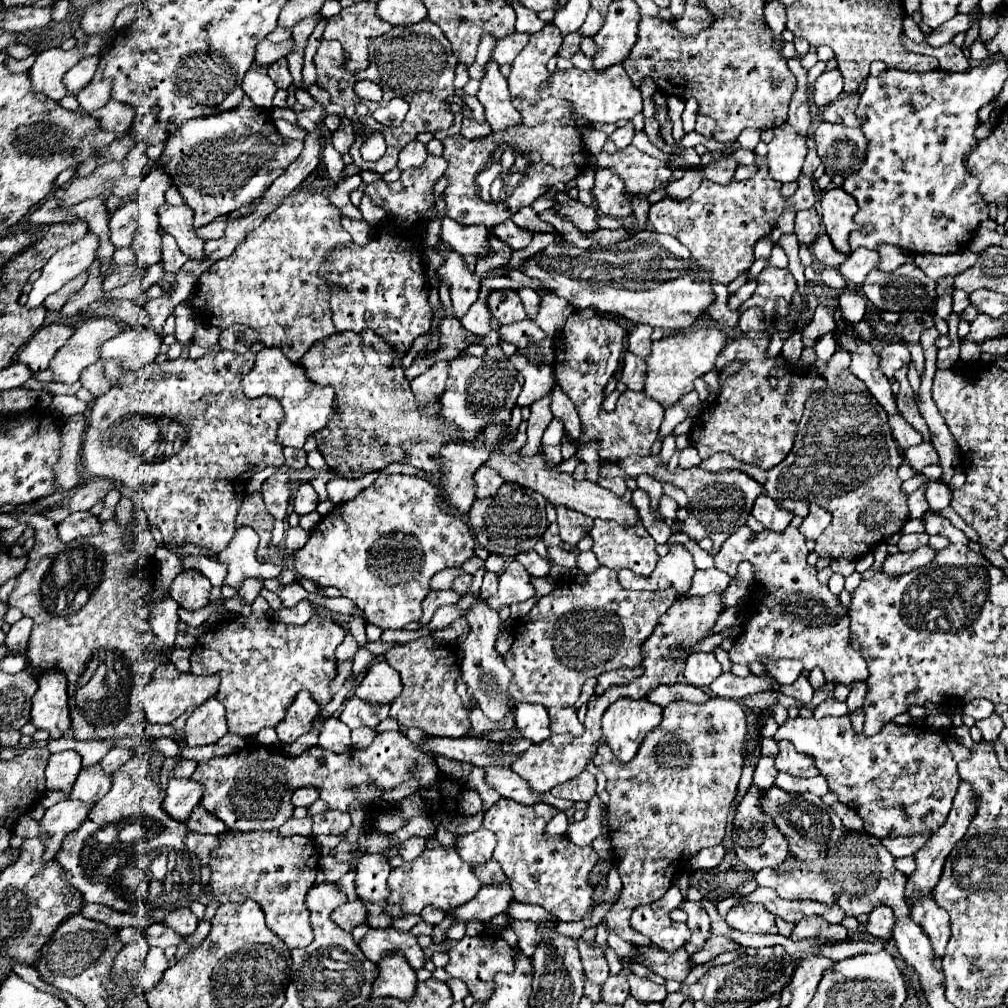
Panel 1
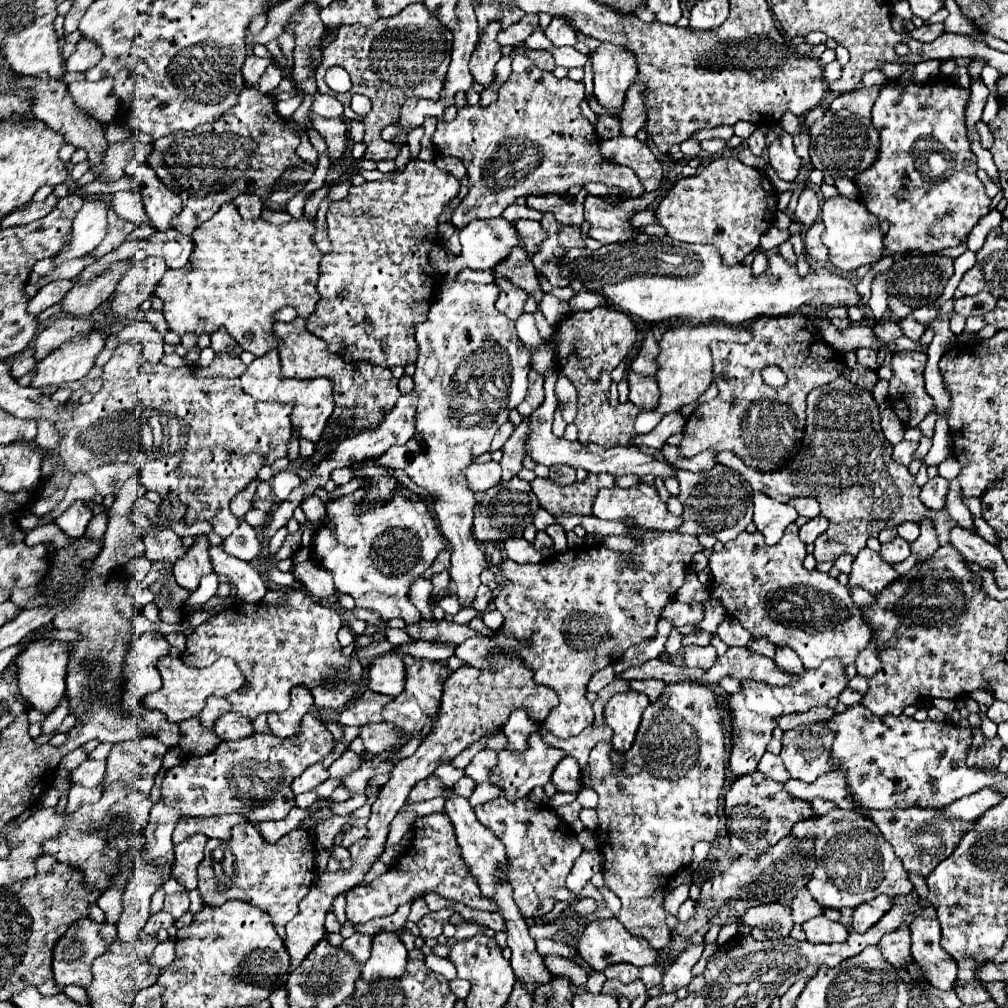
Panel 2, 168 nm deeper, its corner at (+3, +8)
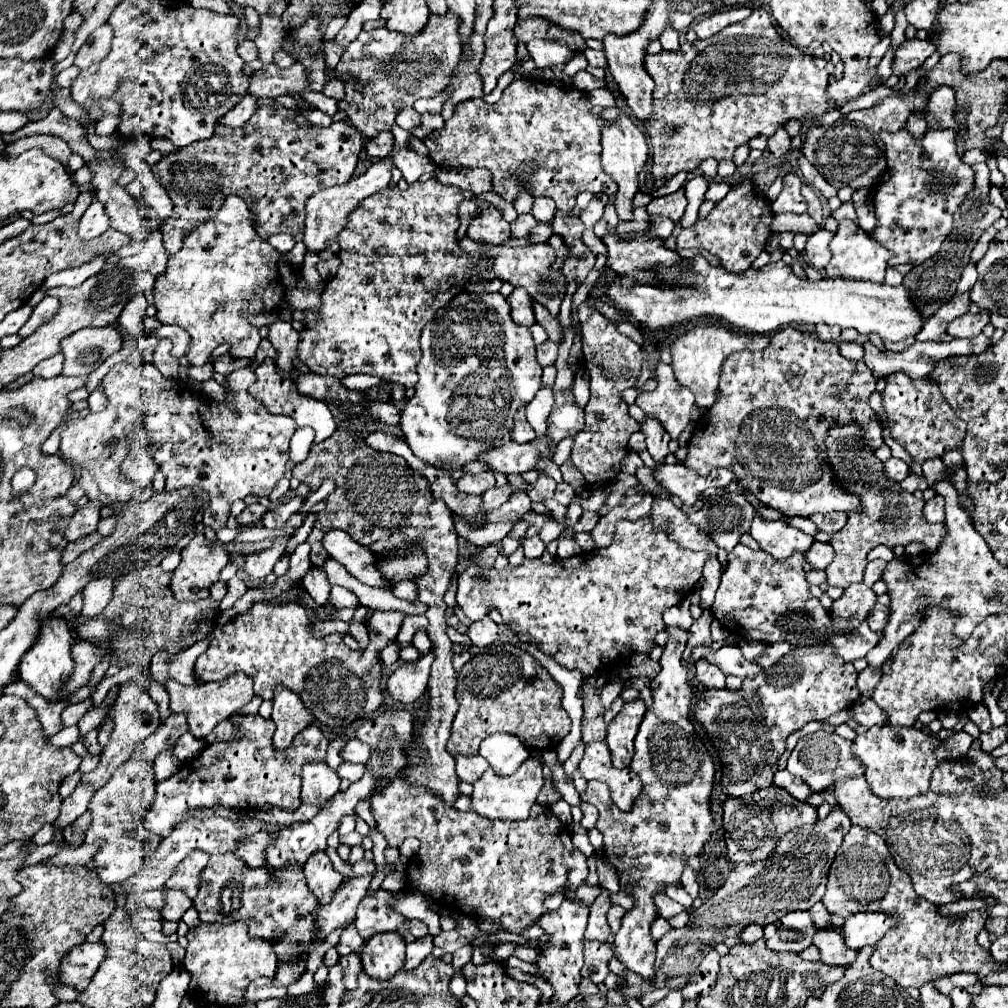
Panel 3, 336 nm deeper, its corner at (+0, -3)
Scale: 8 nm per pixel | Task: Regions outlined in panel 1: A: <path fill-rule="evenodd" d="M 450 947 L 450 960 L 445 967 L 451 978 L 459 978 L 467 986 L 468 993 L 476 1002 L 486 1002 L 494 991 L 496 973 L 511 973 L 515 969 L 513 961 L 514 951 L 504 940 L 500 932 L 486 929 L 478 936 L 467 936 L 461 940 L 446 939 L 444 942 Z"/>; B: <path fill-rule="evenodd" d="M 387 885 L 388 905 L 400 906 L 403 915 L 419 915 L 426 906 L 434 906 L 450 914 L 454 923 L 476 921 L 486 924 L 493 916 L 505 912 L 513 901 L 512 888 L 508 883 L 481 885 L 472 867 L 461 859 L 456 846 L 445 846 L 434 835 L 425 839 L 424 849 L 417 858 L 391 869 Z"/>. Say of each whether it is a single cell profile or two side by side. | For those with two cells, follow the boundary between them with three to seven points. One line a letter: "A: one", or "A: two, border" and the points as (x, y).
A: one
B: two, border (481, 885), (473, 897), (452, 908), (447, 913)

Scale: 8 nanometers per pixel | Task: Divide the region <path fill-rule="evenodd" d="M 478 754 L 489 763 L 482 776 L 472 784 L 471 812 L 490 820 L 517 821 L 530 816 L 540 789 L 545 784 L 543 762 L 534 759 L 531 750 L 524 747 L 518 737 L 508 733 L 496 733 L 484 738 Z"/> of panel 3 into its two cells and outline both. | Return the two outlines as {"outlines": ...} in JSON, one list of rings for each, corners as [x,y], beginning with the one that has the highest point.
{"outlines":[[[[496,733],[484,738],[478,754],[488,761],[489,768],[497,775],[509,776],[520,768],[525,759],[529,759],[531,750],[514,735]]],[[[532,756],[525,759],[520,768],[509,776],[497,775],[492,768],[486,769],[482,776],[472,784],[471,812],[487,817],[490,820],[517,821],[530,816],[532,805],[535,805],[540,789],[545,784],[543,762]]]]}

